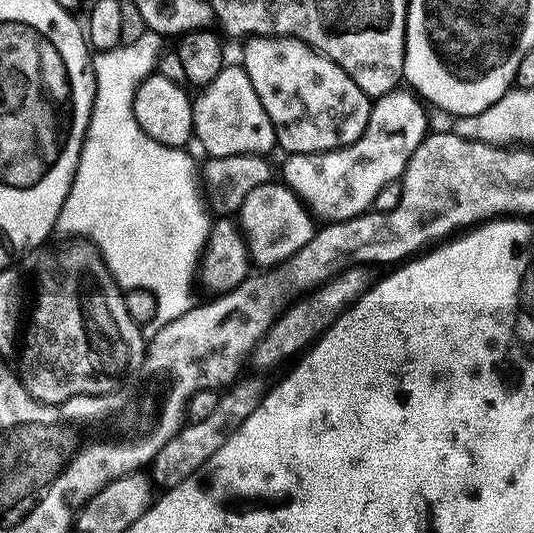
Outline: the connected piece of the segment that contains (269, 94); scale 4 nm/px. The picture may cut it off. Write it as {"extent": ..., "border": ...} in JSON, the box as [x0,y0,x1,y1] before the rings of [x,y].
{"extent":[242,36,372,154],"border":[[[255,36],[243,43],[244,59],[242,65],[246,76],[254,84],[254,92],[258,92],[258,100],[262,100],[262,108],[266,108],[266,116],[270,116],[272,127],[276,133],[276,146],[289,154],[324,154],[327,150],[340,150],[344,146],[354,144],[362,136],[366,124],[370,120],[372,102],[367,94],[334,64],[325,54],[318,54],[312,47],[296,38],[257,38]]]}

